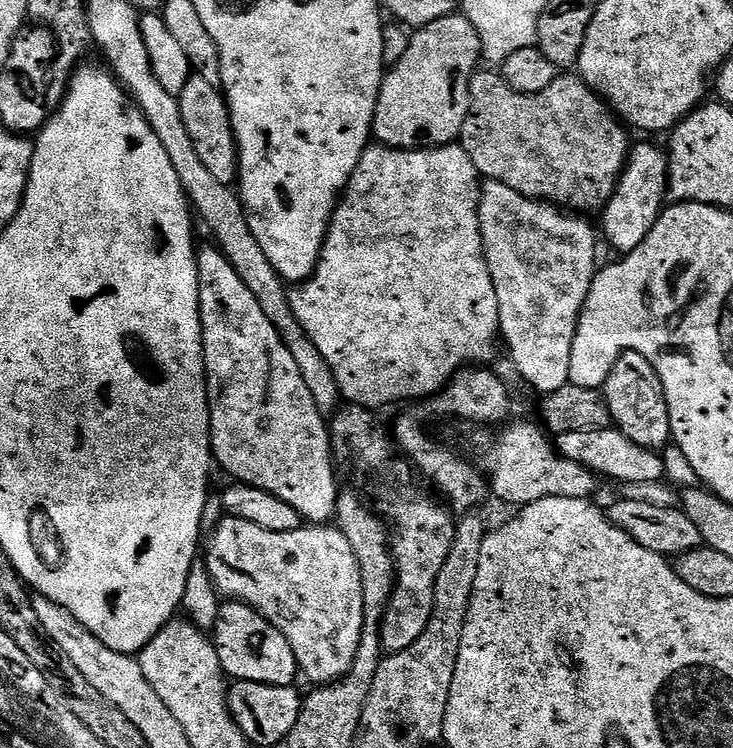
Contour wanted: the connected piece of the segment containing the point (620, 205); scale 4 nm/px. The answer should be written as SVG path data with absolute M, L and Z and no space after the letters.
M633 143L628 153L628 163L624 166L624 173L621 174L614 194L608 200L608 205L602 210L602 217L604 216L604 232L602 228L602 236L603 239L604 236L608 239L609 246L617 248L620 254L630 253L638 246L642 246L642 242L646 242L646 234L650 234L654 222L665 207L667 190L668 157L665 149L663 147L655 148L652 144Z

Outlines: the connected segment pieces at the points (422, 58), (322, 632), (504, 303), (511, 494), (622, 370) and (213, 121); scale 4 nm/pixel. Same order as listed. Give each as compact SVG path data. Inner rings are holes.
M449 14L411 33L406 54L385 71L372 123L373 137L386 148L440 148L459 141L468 113L468 83L481 63L476 31L462 14Z
M228 516L221 520L217 528L211 529L209 538L206 540L206 548L208 544L208 561L206 561L206 567L208 570L208 577L212 580L212 585L216 587L217 592L220 593L221 597L227 598L232 602L239 602L241 604L249 604L252 609L256 612L261 612L265 618L278 629L279 632L286 638L286 642L290 642L290 650L294 650L294 658L296 659L297 669L302 673L308 680L313 680L311 683L316 686L323 686L332 683L333 680L340 680L350 670L350 666L354 662L354 654L358 654L358 638L362 638L362 626L364 625L364 603L362 602L362 574L360 573L360 567L358 566L358 558L354 558L354 550L350 550L350 542L346 542L346 538L340 533L339 528L335 526L301 526L298 530L290 530L286 534L274 534L274 530L262 530L262 526L254 526L254 522L246 522L242 518L234 518Z
M484 180L480 186L480 205L478 206L478 222L480 223L480 233L482 234L482 246L484 247L484 257L488 263L488 269L490 270L490 278L494 282L494 294L498 294L498 318L500 319L500 331L499 335L502 337L502 344L508 347L508 356L512 359L512 364L516 367L516 372L533 388L534 391L540 392L539 394L547 394L550 392L557 392L562 390L562 386L566 386L570 382L570 350L574 350L574 334L578 330L578 322L580 321L580 315L584 309L584 303L586 298L590 294L590 286L592 285L592 280L597 274L598 263L596 264L596 236L598 240L598 232L592 229L591 219L585 218L580 214L569 214L565 209L557 208L554 204L546 204L543 200L531 200L526 198L522 194L518 194L518 190L510 190L510 186L506 186L502 182L497 180Z
M514 420L505 423L499 430L473 431L476 433L468 440L472 447L471 455L479 461L480 471L486 474L491 495L517 506L527 506L542 498L589 499L598 483L597 477L586 466L570 462L557 452L555 443L539 423Z
M623 352L614 362L602 391L606 406L612 415L613 425L622 435L630 438L630 442L643 448L660 450L672 440L670 414L662 382L654 366L650 366L650 362L642 358L642 354Z
M193 74L182 86L182 94L178 98L182 112L182 123L190 134L190 142L194 142L194 151L198 158L210 170L218 182L232 186L237 183L240 171L240 156L236 153L236 139L232 129L232 119L228 110L228 102L220 88L210 86L206 78Z

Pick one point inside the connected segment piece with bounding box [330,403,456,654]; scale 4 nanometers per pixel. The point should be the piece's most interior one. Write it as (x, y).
(422, 530)

